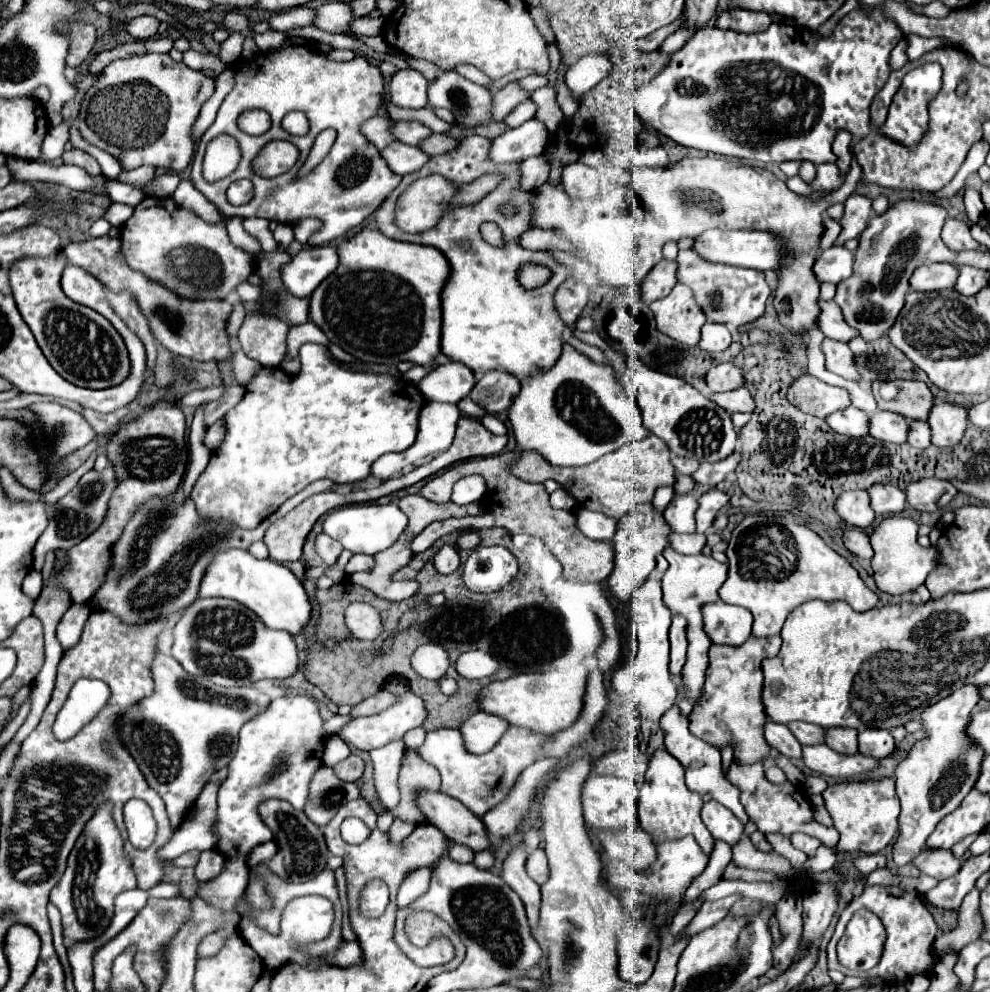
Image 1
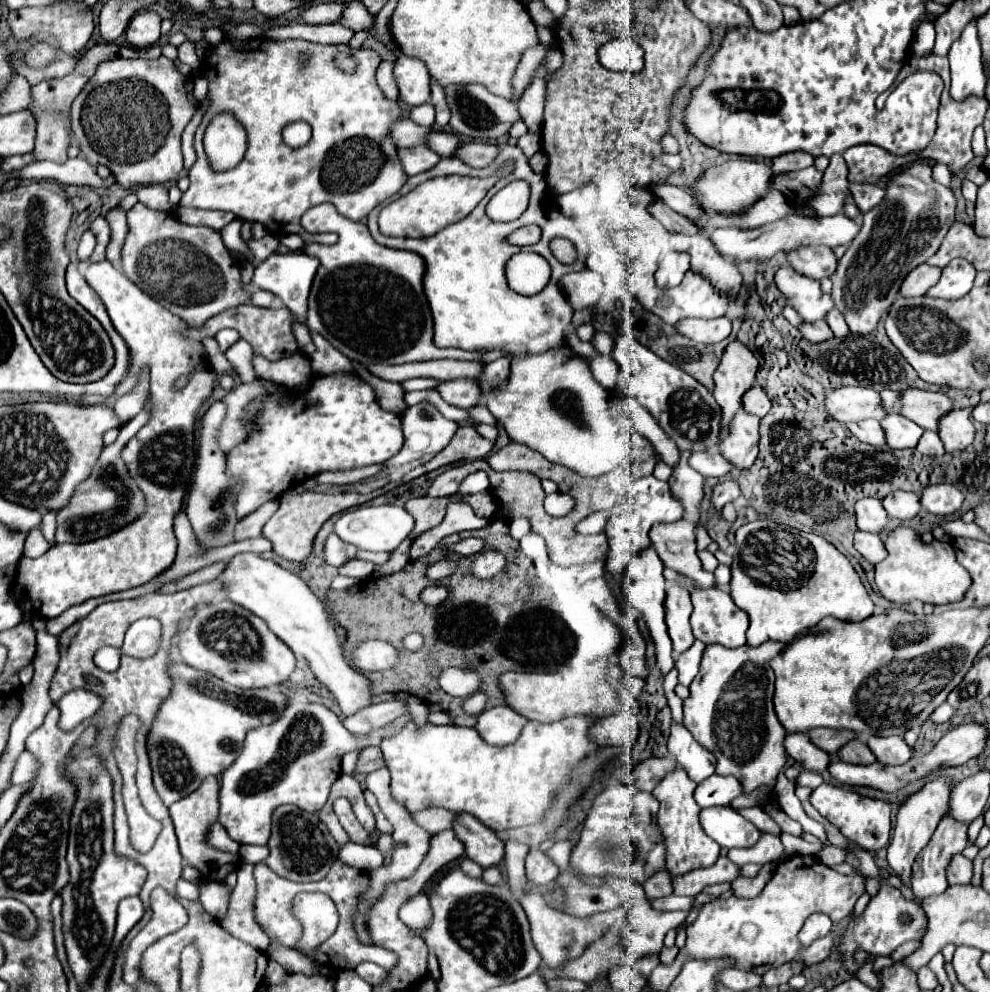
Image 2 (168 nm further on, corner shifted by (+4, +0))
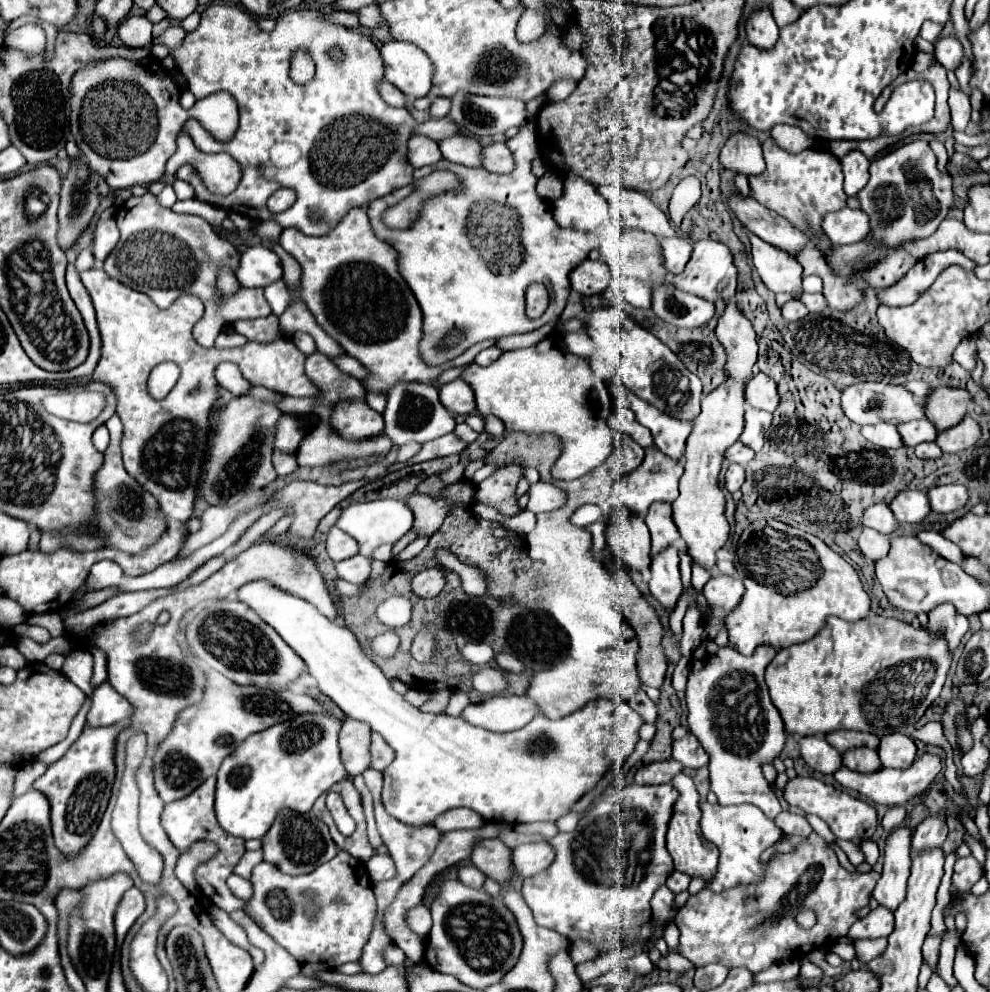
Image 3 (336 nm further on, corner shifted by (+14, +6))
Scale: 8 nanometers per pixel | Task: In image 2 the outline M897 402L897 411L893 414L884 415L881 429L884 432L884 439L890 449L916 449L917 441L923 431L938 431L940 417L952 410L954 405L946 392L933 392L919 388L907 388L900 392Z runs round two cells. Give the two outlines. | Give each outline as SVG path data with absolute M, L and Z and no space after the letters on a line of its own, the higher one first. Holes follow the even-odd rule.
M907 388L900 394L896 412L918 424L923 431L938 431L940 417L954 408L945 391Z
M898 412L889 416L885 414L880 423L888 448L916 449L917 441L923 434L923 428L918 424Z

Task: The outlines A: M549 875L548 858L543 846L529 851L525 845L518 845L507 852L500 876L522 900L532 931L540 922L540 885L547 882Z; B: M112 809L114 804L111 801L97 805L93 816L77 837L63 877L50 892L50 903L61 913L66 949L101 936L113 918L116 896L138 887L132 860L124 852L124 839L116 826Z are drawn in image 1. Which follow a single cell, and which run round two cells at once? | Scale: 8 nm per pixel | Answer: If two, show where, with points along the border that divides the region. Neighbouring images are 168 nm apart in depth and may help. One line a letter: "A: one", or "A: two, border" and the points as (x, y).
A: two, border (529, 851), (525, 860), (525, 871), (539, 885)
B: one

